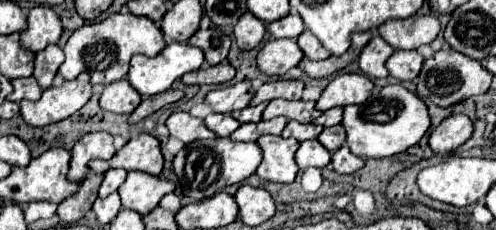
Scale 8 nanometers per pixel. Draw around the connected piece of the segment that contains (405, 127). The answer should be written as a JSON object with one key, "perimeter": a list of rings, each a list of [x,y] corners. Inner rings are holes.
{"perimeter":[[[394,84],[394,86],[384,86],[378,94],[372,94],[364,104],[346,106],[342,126],[346,128],[348,136],[346,146],[352,150],[352,154],[362,158],[386,158],[400,154],[410,146],[418,144],[430,128],[430,116],[426,104],[416,94],[412,94],[400,84]],[[378,120],[388,120],[388,122],[378,122]],[[366,152],[378,152],[378,154],[366,154]]]}

